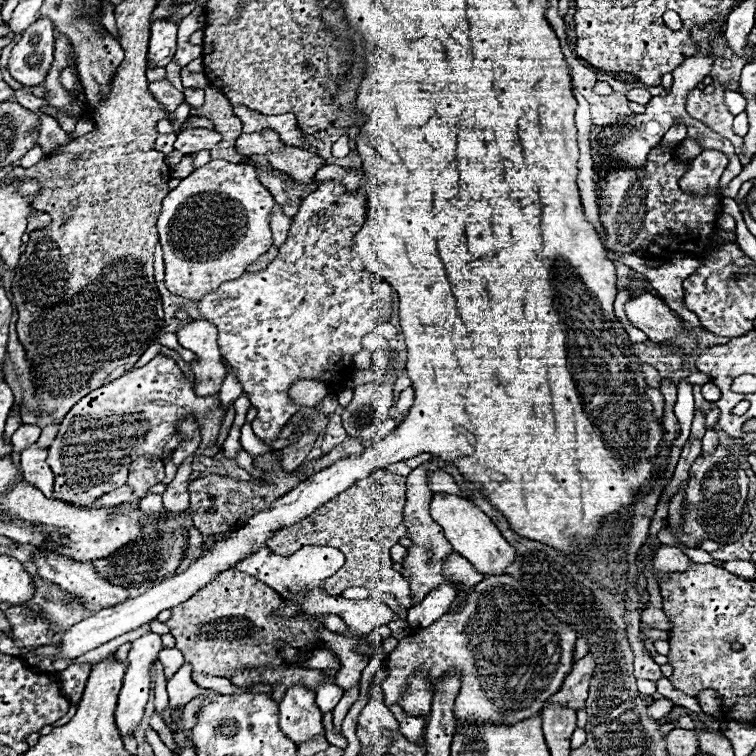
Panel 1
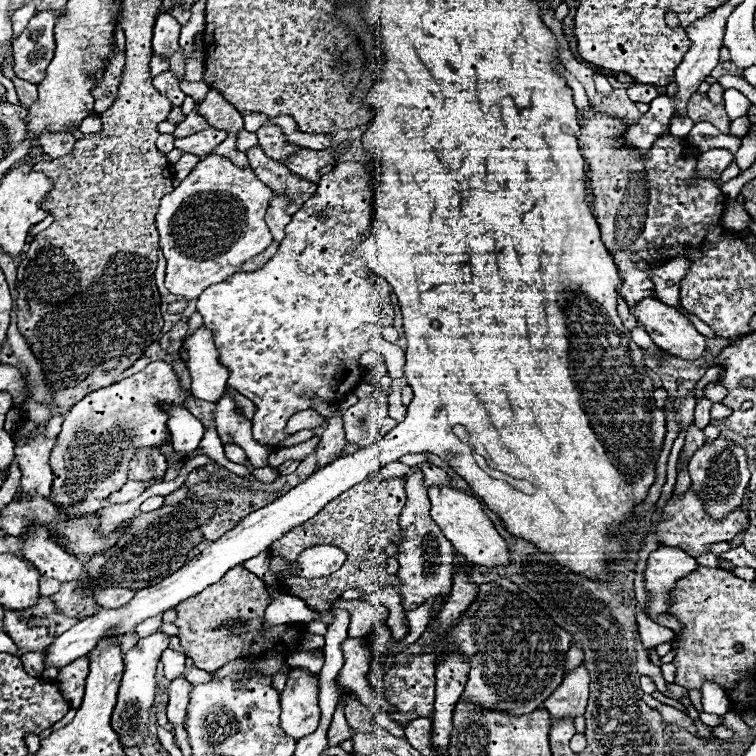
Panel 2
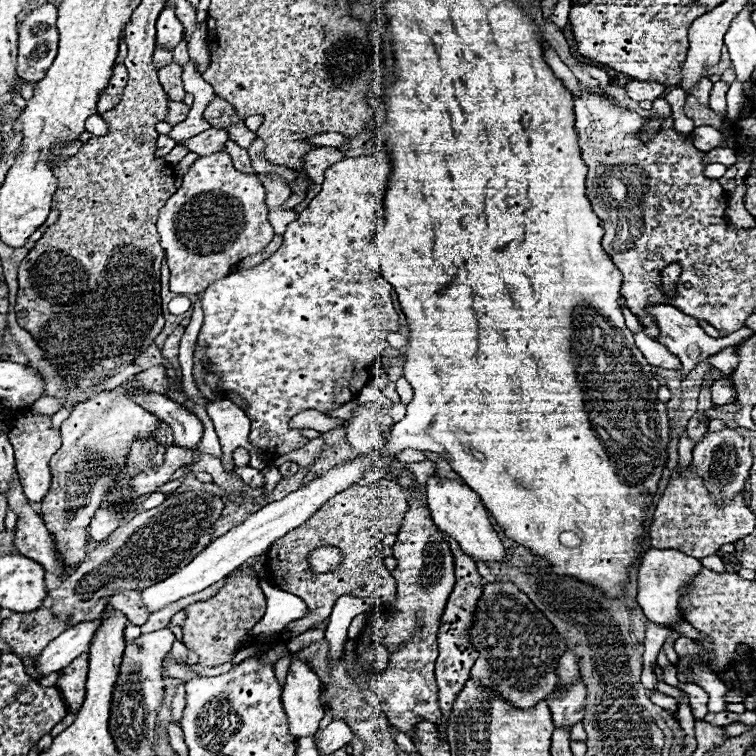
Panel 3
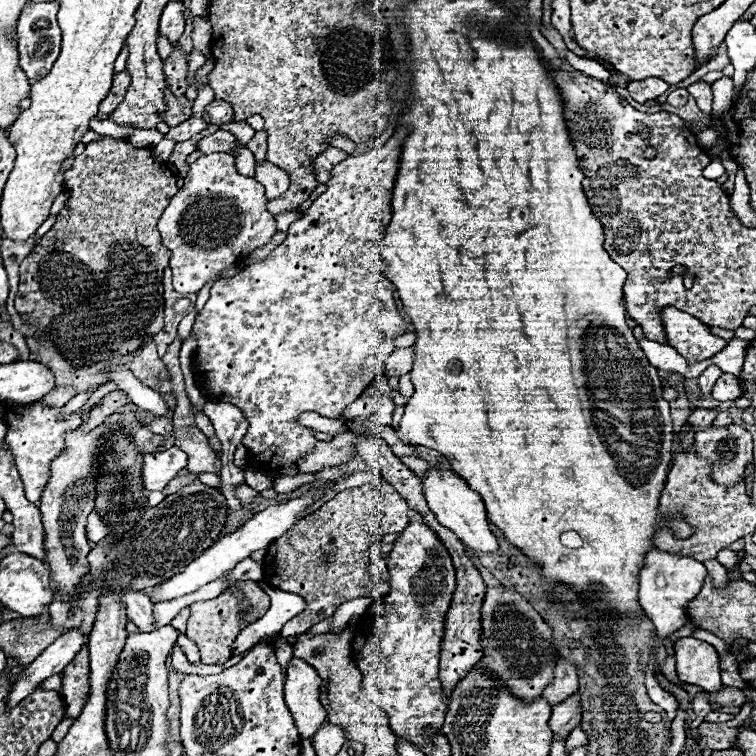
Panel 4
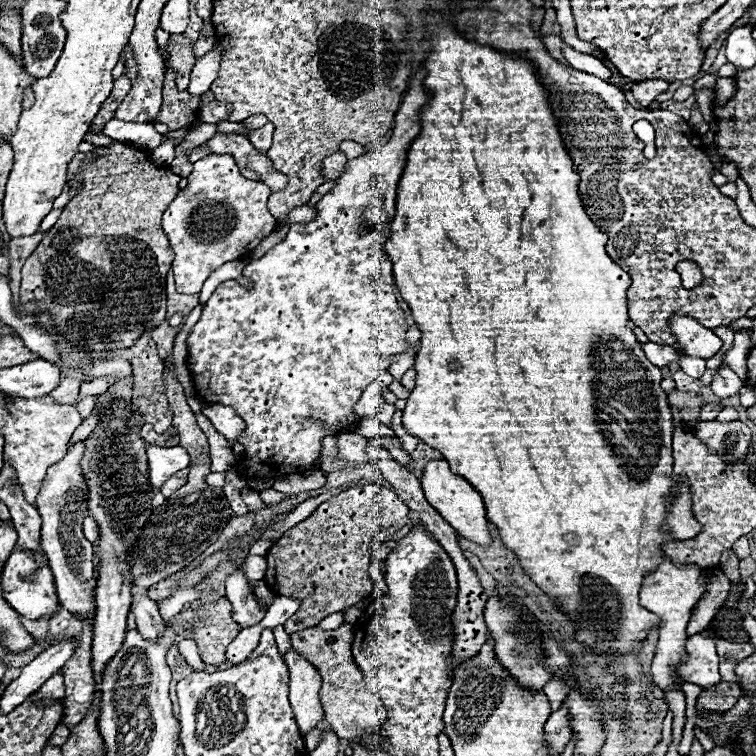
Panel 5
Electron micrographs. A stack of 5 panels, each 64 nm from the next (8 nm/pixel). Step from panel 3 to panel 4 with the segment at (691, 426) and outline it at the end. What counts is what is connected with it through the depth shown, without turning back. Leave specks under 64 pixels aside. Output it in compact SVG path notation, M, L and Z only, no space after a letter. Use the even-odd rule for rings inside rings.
M696 408L696 410L690 414L688 424L692 426L694 432L698 432L698 430L708 428L714 418L716 418L716 410L710 410L710 408Z

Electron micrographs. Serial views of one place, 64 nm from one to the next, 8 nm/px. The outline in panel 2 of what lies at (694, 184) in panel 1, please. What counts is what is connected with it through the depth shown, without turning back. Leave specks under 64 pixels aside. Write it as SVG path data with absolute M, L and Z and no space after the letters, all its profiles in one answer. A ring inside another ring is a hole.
M720 148L706 150L706 152L702 152L702 154L696 158L694 178L700 176L700 178L708 178L708 180L718 182L722 170L724 170L730 162L732 162L732 154L730 154L728 150L720 150Z

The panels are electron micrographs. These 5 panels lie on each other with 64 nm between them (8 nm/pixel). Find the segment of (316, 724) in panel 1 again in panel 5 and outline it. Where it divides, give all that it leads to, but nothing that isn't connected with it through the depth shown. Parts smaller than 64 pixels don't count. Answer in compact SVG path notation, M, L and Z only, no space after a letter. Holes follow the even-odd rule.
M288 650L284 656L286 666L290 670L290 684L288 684L288 700L296 714L296 722L302 734L308 734L324 720L324 712L318 700L318 692L322 686L322 678L318 670L294 650Z

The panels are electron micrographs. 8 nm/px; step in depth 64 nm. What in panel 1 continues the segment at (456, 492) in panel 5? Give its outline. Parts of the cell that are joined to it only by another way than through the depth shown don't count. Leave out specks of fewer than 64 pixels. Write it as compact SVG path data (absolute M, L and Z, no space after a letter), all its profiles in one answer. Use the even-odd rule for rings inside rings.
M434 494L430 510L432 518L444 528L444 534L452 544L454 552L464 556L480 574L504 574L504 570L516 558L516 550L504 540L500 530L472 500L454 494Z

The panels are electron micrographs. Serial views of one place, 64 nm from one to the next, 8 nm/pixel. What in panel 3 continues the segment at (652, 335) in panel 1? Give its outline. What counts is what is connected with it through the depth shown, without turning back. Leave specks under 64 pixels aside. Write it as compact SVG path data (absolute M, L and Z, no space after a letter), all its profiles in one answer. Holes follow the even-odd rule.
M652 304L652 306L646 306L646 312L648 312L648 316L656 322L658 330L660 330L660 334L658 334L656 340L658 340L662 346L666 346L672 354L676 354L676 356L680 358L684 372L690 372L696 364L700 364L700 362L706 360L708 356L720 352L722 348L740 344L740 342L744 342L748 336L754 334L750 328L745 326L742 330L730 334L730 336L724 336L724 338L710 338L710 336L698 326L698 320L696 320L696 318L692 318L692 316L688 316L688 314L684 314L684 312L680 312L678 308L670 306L670 304Z

